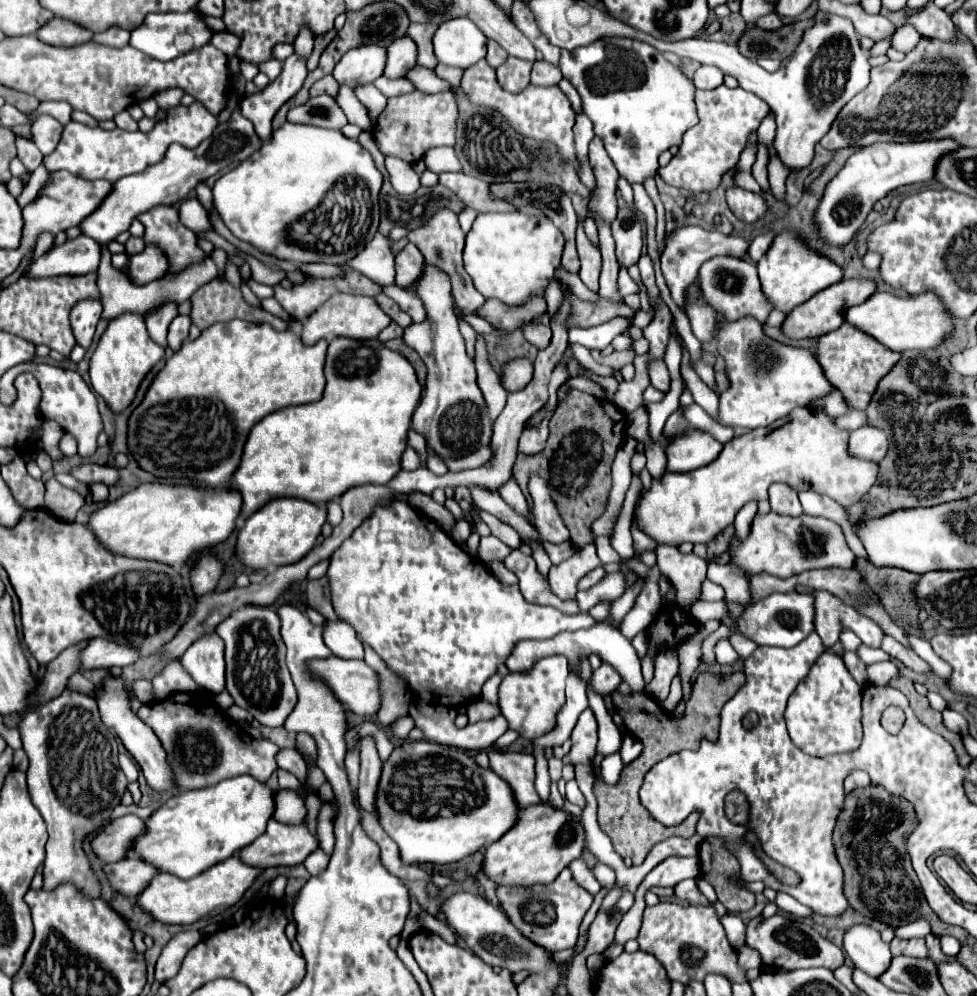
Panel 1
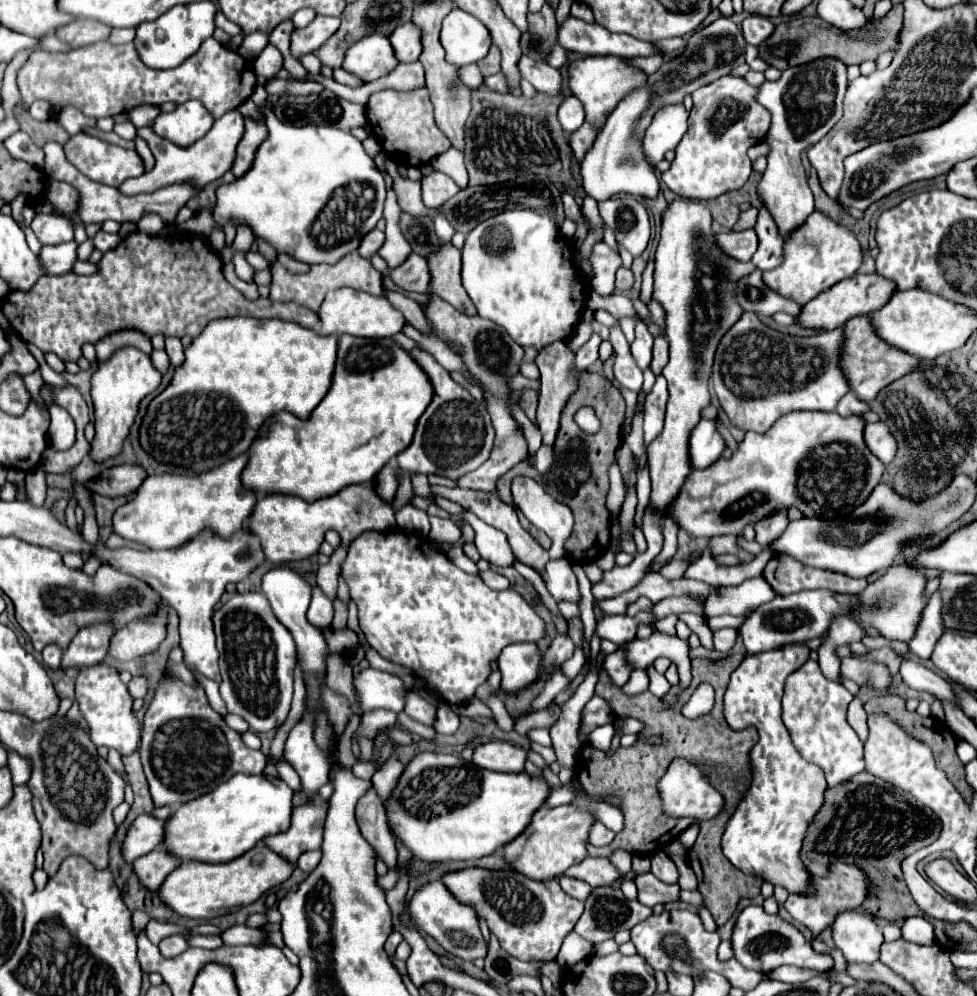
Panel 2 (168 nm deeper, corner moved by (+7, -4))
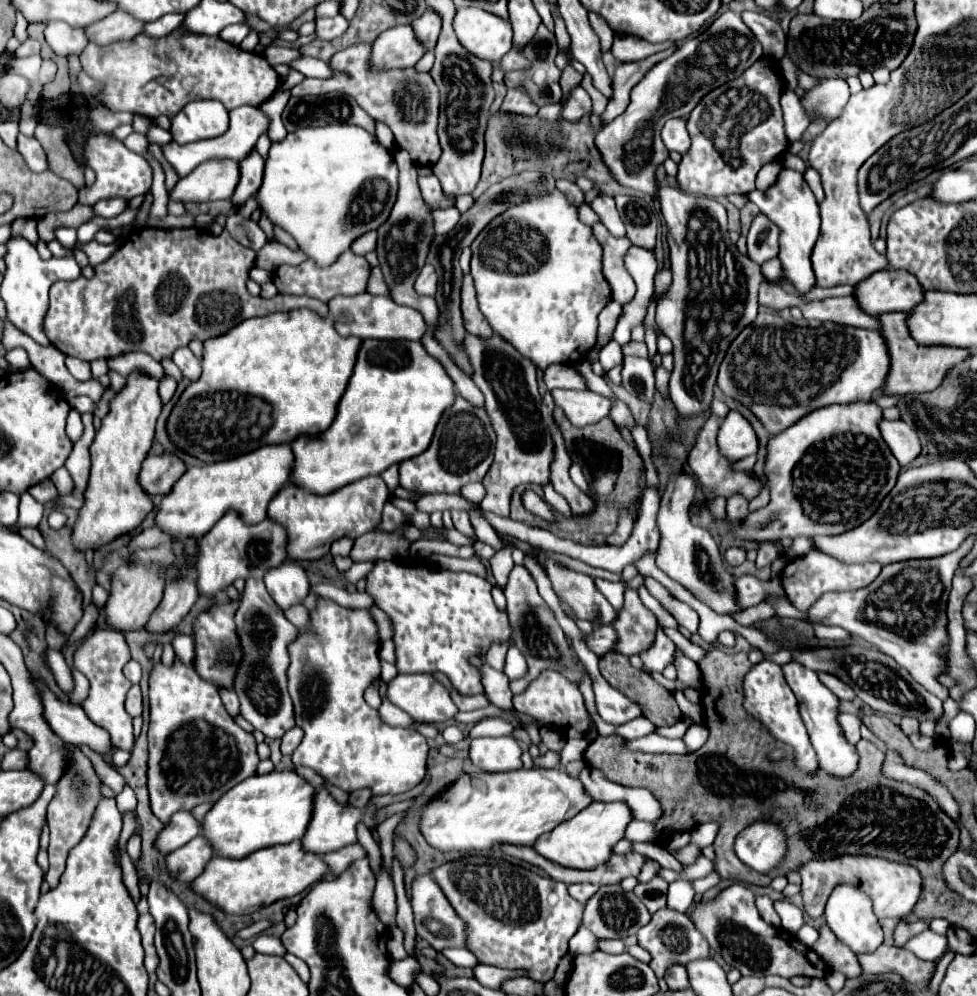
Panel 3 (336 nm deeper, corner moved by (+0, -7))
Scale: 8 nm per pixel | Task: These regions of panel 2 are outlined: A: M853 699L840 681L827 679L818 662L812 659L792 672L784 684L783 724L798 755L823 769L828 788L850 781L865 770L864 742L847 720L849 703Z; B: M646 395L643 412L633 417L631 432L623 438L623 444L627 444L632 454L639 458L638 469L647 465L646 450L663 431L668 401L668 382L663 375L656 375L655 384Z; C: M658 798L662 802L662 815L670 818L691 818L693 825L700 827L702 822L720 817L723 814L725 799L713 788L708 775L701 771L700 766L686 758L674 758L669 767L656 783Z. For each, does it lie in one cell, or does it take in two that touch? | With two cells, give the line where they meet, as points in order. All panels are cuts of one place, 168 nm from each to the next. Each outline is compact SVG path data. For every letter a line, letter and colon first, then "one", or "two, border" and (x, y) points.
A: one
B: two, border (643, 412), (641, 426), (643, 431), (643, 449), (645, 451)
C: one

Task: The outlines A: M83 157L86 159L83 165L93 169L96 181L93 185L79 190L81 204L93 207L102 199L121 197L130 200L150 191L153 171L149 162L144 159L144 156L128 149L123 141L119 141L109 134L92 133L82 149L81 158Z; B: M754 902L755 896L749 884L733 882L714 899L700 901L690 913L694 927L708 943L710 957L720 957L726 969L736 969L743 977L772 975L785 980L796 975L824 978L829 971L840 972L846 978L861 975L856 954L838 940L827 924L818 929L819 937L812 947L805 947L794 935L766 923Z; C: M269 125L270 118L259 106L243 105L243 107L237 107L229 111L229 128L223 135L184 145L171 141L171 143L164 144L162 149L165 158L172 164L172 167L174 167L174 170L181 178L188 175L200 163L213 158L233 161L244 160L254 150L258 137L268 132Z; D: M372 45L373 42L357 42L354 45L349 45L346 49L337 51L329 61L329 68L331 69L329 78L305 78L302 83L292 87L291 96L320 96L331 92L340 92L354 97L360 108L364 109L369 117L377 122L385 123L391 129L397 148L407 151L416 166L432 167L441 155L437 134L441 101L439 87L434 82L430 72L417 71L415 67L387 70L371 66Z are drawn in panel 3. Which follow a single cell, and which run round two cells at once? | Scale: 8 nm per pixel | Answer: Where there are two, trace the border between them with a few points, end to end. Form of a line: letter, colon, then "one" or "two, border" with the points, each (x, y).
A: one
B: two, border (811, 948), (821, 959), (830, 970)
C: one
D: one

